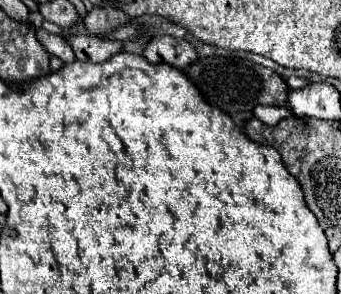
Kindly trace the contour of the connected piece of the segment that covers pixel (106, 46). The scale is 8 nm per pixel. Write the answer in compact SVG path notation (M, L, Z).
M73 35L69 37L71 47L75 51L75 57L79 61L93 61L93 63L103 63L111 55L123 51L121 41L111 41L111 39L101 39L93 35Z

